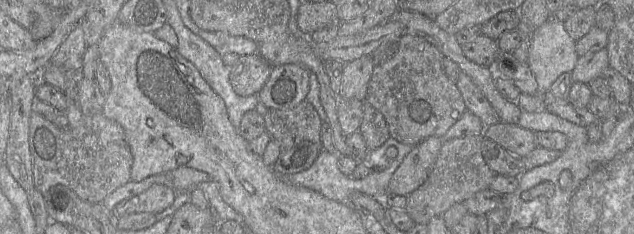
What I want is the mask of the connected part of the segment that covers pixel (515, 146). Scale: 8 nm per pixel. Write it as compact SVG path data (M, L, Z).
M498 122L485 127L483 135L520 157L526 156L537 147L535 133L518 124Z

